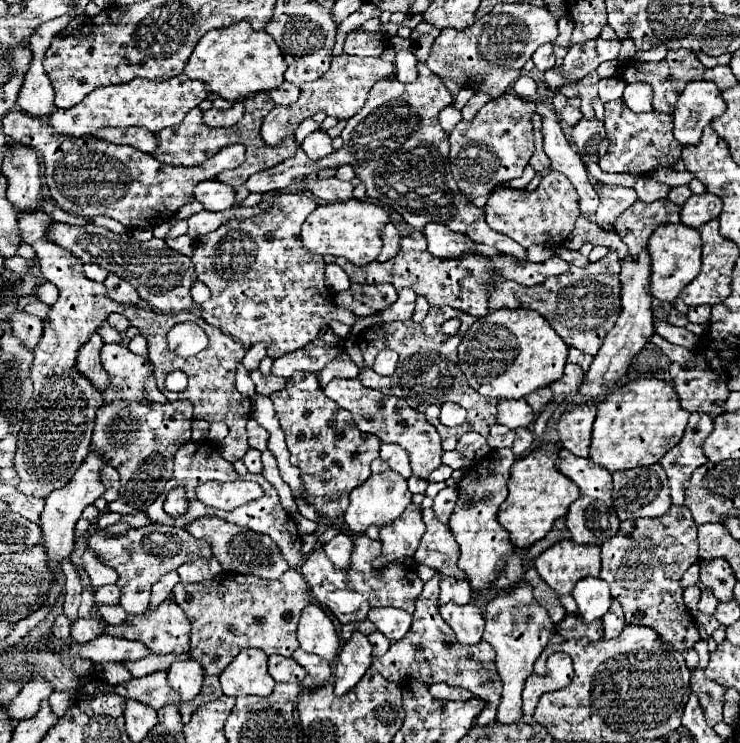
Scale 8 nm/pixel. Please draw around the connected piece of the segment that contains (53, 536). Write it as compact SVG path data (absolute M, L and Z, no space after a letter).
M89 453L89 457L85 459L85 465L81 465L81 469L73 475L73 481L69 481L69 485L65 489L57 489L53 491L47 499L45 499L45 511L41 513L39 519L39 527L43 531L43 541L45 541L45 549L49 555L49 567L55 573L55 577L61 571L59 559L69 557L73 551L73 531L75 531L75 523L81 519L81 513L87 505L91 505L95 499L101 497L101 493L105 491L105 487L101 485L97 473L101 471L101 467L105 465L105 461L101 457L97 457L95 453Z

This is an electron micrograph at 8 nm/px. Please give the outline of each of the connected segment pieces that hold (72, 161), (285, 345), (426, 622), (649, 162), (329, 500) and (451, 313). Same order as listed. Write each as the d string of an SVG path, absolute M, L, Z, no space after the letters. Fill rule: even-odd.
M13 111L3 119L3 133L43 155L47 187L55 203L77 217L105 215L125 227L141 229L159 225L171 219L177 209L193 201L193 187L201 181L215 179L225 169L235 169L245 159L243 145L229 145L213 155L197 169L177 169L161 165L153 155L141 153L133 147L97 141L95 137L65 137L55 133L45 119L29 117L23 111Z
M283 194L263 217L227 221L199 239L191 257L197 279L211 289L211 299L201 305L201 317L239 339L243 345L263 341L267 355L277 359L309 345L321 325L337 319L353 327L357 315L335 305L323 283L323 259L313 259L301 245L300 231L317 203L307 195Z
M435 575L425 583L423 593L415 601L413 625L409 633L401 641L393 641L389 651L383 657L373 659L373 667L387 679L403 685L403 679L421 679L427 685L447 683L451 687L461 687L471 691L475 697L483 699L487 707L477 717L477 725L487 725L495 719L499 699L501 699L501 677L495 669L495 653L493 647L485 641L477 645L459 645L453 637L453 629L445 625L439 615L439 577Z
M623 99L605 103L603 117L609 149L601 157L599 167L611 173L631 173L631 175L649 175L659 167L671 167L681 157L681 145L673 137L673 115L649 111L649 113L633 113Z
M293 373L281 391L269 395L277 419L285 431L285 441L293 465L301 469L307 501L317 507L323 519L343 517L349 505L349 493L371 475L371 461L379 455L381 439L361 433L353 417L335 401L329 401L315 373Z
M439 307L439 309L431 309L427 313L427 317L423 319L423 323L395 321L395 323L379 323L379 325L365 329L359 335L359 349L361 349L369 369L359 375L359 381L365 387L379 389L385 395L395 395L395 397L411 403L409 407L421 411L427 417L427 421L437 427L439 435L443 439L447 439L447 437L459 439L467 431L475 431L475 433L481 433L483 437L489 437L489 429L497 421L495 413L497 413L499 401L489 399L489 397L481 397L475 389L471 389L467 385L465 375L457 369L457 345L459 345L461 337L465 335L465 331L473 325L473 321L475 319L469 317L467 313L459 313L457 309L449 309L449 307ZM453 317L457 317L461 321L461 327L455 335L445 335L441 331L441 323L445 323L447 319L453 319ZM383 349L391 349L399 355L399 363L397 363L393 377L381 377L381 375L373 373L373 369L371 369L377 353L383 351ZM445 401L459 403L461 407L467 409L467 419L465 419L463 425L449 429L449 427L443 427L439 423L439 407Z

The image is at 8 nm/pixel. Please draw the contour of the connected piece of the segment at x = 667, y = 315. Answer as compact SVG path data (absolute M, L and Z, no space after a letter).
M653 299L653 315L661 321L669 321L671 325L685 327L689 323L687 319L687 305L681 299L675 299L671 303L663 303L659 299Z

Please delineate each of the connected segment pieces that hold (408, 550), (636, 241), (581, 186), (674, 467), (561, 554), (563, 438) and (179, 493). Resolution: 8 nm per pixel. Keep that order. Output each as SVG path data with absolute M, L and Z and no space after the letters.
M409 503L409 507L403 511L401 517L379 529L379 539L383 545L379 559L383 559L383 563L391 563L399 557L415 555L421 537L425 533L421 509L423 509L421 505Z
M659 199L653 203L635 201L617 217L615 231L629 247L631 259L637 261L639 253L647 245L649 235L663 223L679 223L679 205L671 203L669 199Z
M535 103L535 111L543 119L541 133L545 139L545 153L551 159L551 167L555 171L565 173L571 179L573 187L577 189L577 193L581 197L581 213L595 213L597 205L599 205L597 191L589 183L587 167L581 161L581 155L567 141L557 113L547 103Z
M693 413L689 417L681 443L675 445L659 461L669 479L673 505L683 505L691 473L707 463L707 457L703 453L703 441L711 433L711 429L713 429L713 417L709 417L707 413Z
M571 539L555 543L535 559L535 569L559 595L571 593L575 583L587 575L599 575L599 545L577 545Z
M577 405L567 409L557 423L557 435L561 445L577 457L589 455L591 425L595 421L595 411L595 405Z
M177 487L173 491L167 493L167 499L165 499L165 511L171 515L171 517L177 517L177 515L183 515L189 507L189 499L185 495L185 487Z

